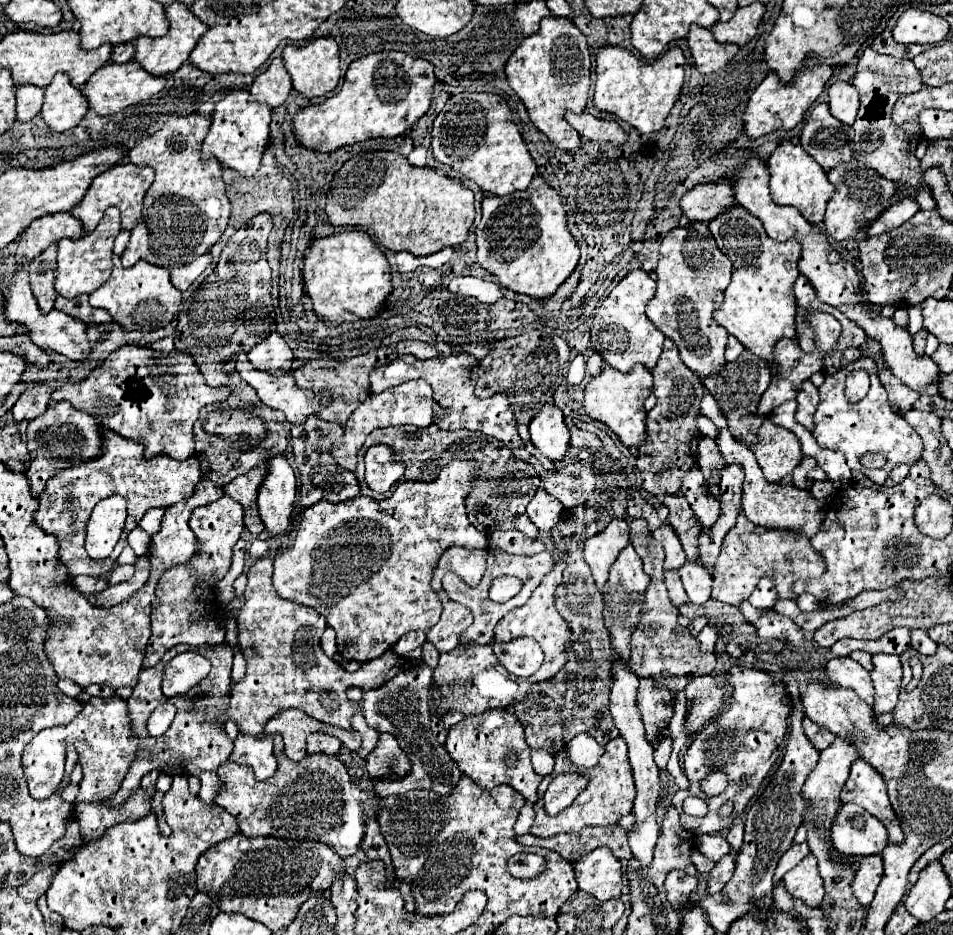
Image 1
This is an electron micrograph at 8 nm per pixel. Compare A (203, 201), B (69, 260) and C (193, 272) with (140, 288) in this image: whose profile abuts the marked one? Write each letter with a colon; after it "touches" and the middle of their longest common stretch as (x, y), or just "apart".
A: touches (145, 261)
B: touches (109, 276)
C: touches (173, 284)

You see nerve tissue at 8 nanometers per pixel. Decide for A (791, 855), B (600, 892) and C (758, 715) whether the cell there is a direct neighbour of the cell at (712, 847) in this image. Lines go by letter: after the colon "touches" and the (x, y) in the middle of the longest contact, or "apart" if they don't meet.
A: apart
B: apart
C: touches (709, 833)

